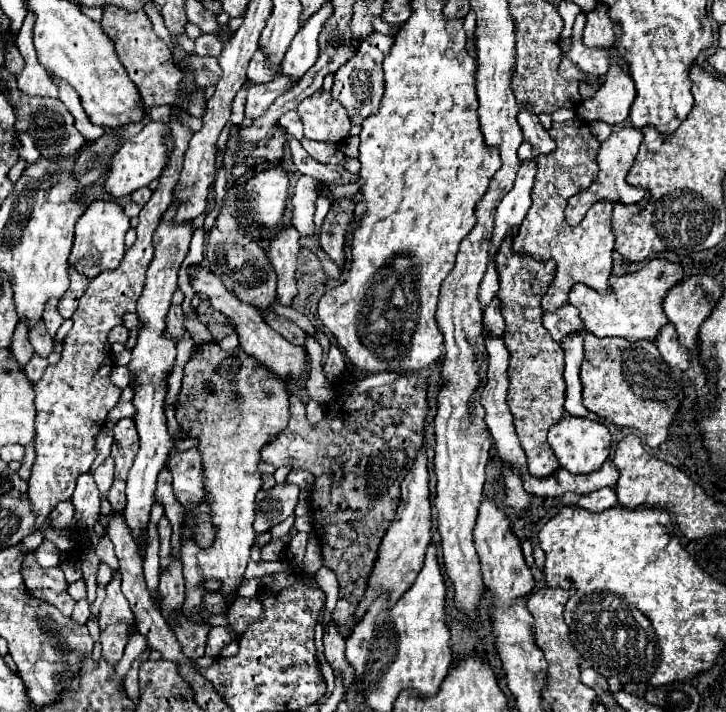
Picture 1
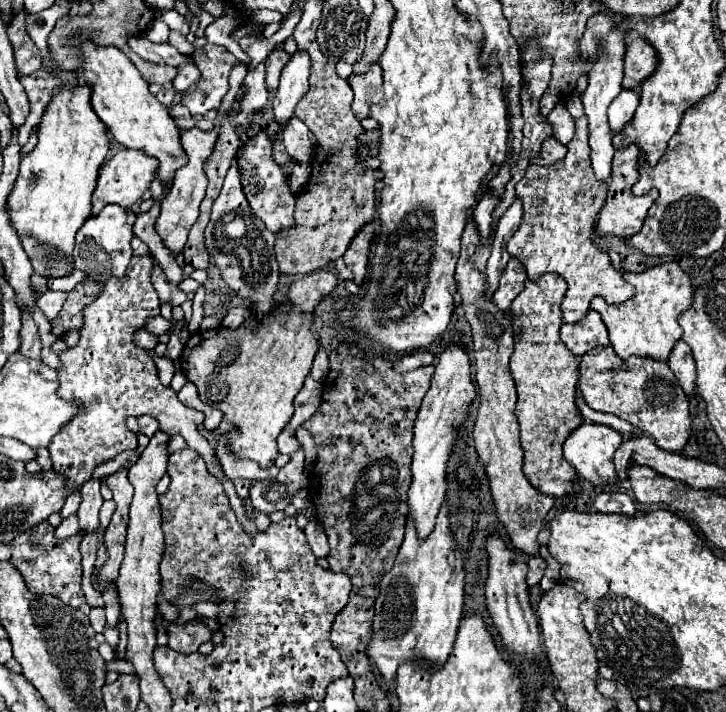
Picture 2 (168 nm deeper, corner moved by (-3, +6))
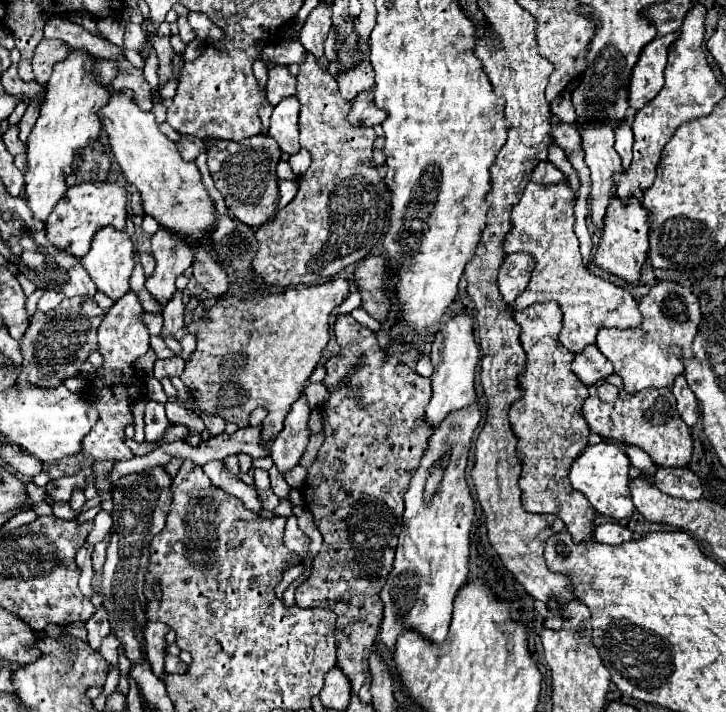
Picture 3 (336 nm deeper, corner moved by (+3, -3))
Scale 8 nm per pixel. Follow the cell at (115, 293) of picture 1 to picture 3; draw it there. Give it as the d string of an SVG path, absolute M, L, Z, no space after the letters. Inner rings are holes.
M128 292L122 300L118 300L110 312L104 316L100 328L98 328L98 352L104 356L104 366L100 368L98 376L92 378L92 392L94 398L90 404L98 408L100 420L92 428L90 436L84 440L84 454L92 456L94 460L128 460L132 458L132 450L122 442L124 428L128 422L132 422L132 404L142 398L144 382L136 378L134 374L134 362L150 348L150 334L146 326L142 324L142 306L138 304L138 298Z

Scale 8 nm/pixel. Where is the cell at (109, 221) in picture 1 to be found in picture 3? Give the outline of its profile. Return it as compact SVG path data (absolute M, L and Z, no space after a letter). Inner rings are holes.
M102 228L102 232L98 232L98 236L94 236L94 244L92 244L90 252L80 262L86 268L86 272L90 274L98 292L106 294L108 298L120 300L130 290L128 280L134 270L134 250L132 250L132 240L124 230L114 232L114 228Z

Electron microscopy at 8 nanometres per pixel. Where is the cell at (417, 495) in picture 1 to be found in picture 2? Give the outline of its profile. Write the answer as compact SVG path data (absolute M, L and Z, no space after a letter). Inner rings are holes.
M448 347L438 357L432 385L422 399L414 423L414 457L412 457L412 485L408 489L408 519L414 521L418 537L426 539L446 495L446 461L454 445L456 425L466 417L466 409L474 399L474 385L470 381L470 361L462 347Z

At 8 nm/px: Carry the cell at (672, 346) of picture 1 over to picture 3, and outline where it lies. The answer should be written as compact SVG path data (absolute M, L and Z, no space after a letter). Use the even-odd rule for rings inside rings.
M678 376L674 386L672 386L672 394L676 396L678 400L678 412L682 416L682 420L694 428L696 420L698 420L698 400L694 396L694 392L688 388L686 384L686 378L684 376Z

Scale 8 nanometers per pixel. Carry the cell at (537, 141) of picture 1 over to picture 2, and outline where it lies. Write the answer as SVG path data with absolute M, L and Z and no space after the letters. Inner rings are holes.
M548 137L542 141L542 147L540 147L540 153L538 157L532 159L534 165L552 165L560 159L564 159L566 155L566 145L562 145L556 137Z

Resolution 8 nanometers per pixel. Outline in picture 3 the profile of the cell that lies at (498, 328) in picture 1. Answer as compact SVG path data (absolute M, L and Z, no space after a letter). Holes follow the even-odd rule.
M514 252L506 256L498 274L498 286L506 304L512 304L516 296L524 292L524 288L530 282L534 266L536 260L528 252Z

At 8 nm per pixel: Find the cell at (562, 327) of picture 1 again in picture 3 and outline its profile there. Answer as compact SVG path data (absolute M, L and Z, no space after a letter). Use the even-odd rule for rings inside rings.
M594 346L594 348L586 348L586 352L582 356L574 356L572 362L574 374L586 384L586 386L594 386L600 380L608 378L614 370L612 364L608 362L608 358Z

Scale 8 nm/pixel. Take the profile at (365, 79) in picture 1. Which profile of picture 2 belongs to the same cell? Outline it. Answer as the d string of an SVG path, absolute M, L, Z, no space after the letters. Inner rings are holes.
M372 63L366 73L350 75L348 83L354 91L352 111L358 119L368 117L368 109L382 99L382 67Z

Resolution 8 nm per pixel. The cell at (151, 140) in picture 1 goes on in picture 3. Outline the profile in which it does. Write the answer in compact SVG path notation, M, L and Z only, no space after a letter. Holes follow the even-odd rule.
M98 182L98 184L78 184L68 188L66 196L56 204L54 212L46 218L46 238L52 246L62 252L68 252L76 258L86 256L92 244L92 236L104 228L112 226L116 230L124 230L126 226L126 190L114 182Z

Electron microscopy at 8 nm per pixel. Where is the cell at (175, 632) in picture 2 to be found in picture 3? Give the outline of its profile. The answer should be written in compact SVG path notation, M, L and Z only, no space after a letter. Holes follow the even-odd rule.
M166 654L166 668L164 668L168 674L184 674L188 670L188 666L178 658L178 656L170 656Z

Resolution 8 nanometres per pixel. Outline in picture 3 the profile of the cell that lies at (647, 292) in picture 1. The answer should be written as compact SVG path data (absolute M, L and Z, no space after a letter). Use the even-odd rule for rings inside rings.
M662 280L648 296L640 300L642 324L630 330L602 330L598 332L598 350L614 364L614 374L624 382L628 394L636 394L644 388L670 388L674 378L684 374L684 360L692 360L692 340L698 334L702 322L698 298L678 282ZM672 346L682 350L682 356L672 352Z

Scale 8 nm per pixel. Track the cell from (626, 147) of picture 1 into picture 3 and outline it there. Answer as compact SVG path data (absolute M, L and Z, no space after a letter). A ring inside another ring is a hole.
M612 198L610 208L604 218L604 232L600 238L600 246L594 254L594 264L602 270L622 278L626 284L638 286L640 272L644 262L648 260L648 212L646 208L634 198L630 204L622 204L618 198Z

